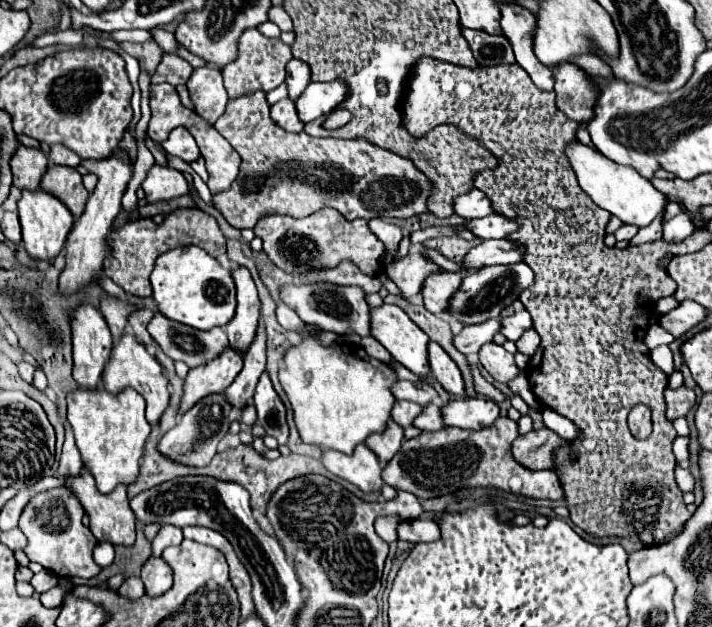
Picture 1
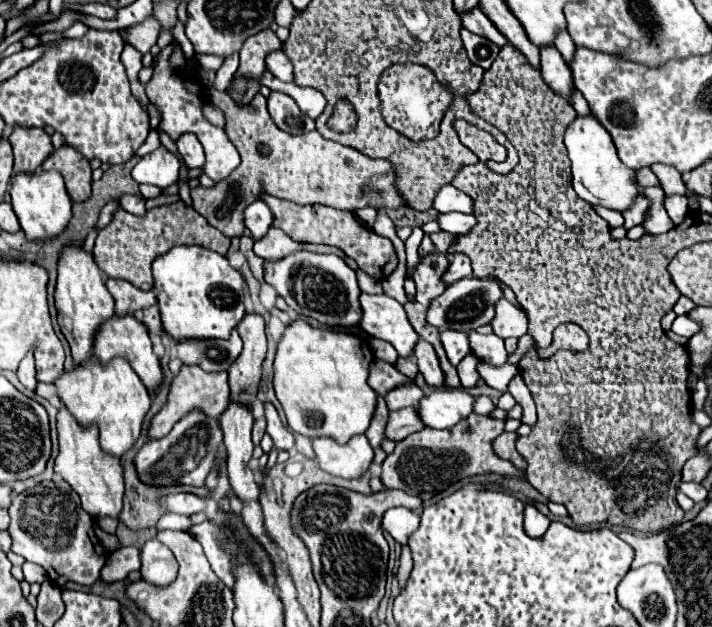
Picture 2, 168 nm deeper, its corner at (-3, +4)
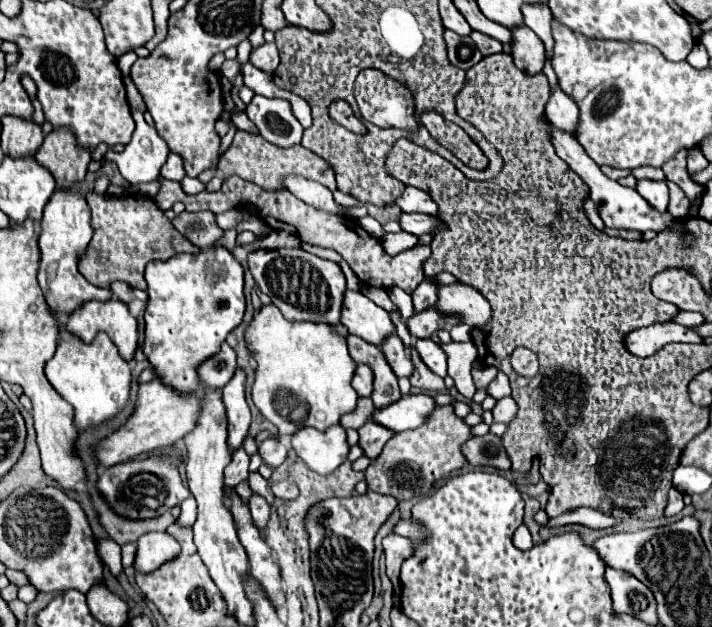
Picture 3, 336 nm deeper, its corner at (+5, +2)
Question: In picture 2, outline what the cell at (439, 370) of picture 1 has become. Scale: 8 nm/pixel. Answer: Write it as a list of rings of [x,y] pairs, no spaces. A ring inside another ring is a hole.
[[[420,339],[420,341],[416,343],[416,347],[414,347],[414,357],[416,357],[416,363],[418,363],[420,373],[426,377],[426,383],[428,383],[428,385],[434,385],[434,387],[444,387],[446,375],[444,375],[444,371],[442,371],[442,367],[440,367],[440,361],[438,361],[438,357],[436,357],[434,347],[432,347],[428,341]]]

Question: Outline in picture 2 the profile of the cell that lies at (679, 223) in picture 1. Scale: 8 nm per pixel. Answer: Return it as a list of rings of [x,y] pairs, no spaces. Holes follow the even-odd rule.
[[[684,195],[666,197],[666,211],[670,219],[674,221],[674,225],[680,225],[688,215],[688,199]]]

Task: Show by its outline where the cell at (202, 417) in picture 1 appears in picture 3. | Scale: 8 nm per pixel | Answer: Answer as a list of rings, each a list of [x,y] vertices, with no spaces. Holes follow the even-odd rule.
[[[150,457],[144,461],[126,461],[114,467],[108,467],[98,477],[96,489],[110,505],[114,513],[124,519],[154,519],[160,517],[164,511],[180,505],[190,491],[184,487],[178,465],[182,461],[178,457]]]

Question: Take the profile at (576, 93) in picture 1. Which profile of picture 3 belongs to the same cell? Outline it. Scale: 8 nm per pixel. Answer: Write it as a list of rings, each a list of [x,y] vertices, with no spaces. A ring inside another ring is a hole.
[[[518,25],[516,29],[510,29],[512,41],[510,41],[510,53],[514,59],[514,65],[526,73],[540,73],[544,65],[544,45],[532,33],[528,27]]]

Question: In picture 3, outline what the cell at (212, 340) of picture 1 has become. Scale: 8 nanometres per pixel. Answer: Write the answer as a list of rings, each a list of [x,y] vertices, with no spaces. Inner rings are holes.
[[[228,343],[222,345],[218,355],[210,357],[198,367],[200,381],[212,389],[222,389],[232,379],[234,371],[236,371],[236,353]]]

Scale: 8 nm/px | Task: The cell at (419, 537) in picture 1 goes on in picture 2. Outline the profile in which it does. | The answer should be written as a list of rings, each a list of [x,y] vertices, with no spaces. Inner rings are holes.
[[[406,543],[406,545],[402,547],[402,555],[400,555],[400,569],[398,569],[400,587],[404,587],[404,583],[406,583],[408,575],[410,575],[410,571],[412,571],[412,549],[410,549],[410,545]]]

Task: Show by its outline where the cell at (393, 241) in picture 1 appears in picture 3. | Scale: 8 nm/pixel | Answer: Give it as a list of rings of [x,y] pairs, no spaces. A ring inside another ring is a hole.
[[[400,231],[400,233],[384,233],[382,239],[380,239],[380,245],[388,255],[398,255],[400,251],[412,249],[416,243],[418,243],[418,237],[408,235],[404,231]]]

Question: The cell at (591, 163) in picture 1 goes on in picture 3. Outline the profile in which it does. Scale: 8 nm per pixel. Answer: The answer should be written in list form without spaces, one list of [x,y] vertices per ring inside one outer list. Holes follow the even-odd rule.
[[[554,87],[546,105],[546,117],[558,129],[574,133],[578,125],[578,107],[574,105],[574,101],[568,99],[568,95],[562,93],[560,87]]]

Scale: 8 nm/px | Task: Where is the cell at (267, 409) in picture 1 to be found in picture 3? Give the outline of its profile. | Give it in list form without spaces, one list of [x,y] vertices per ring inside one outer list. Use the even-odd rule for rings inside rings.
[[[264,439],[264,441],[258,445],[258,453],[260,453],[262,461],[264,461],[270,469],[276,469],[278,465],[282,465],[282,463],[286,461],[288,449],[286,449],[286,447],[280,447],[280,441],[276,441],[276,439]]]

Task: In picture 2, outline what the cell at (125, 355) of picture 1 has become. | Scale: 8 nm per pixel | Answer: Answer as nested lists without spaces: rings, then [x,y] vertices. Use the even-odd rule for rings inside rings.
[[[126,315],[122,319],[110,319],[106,321],[98,333],[96,333],[96,341],[94,341],[94,355],[100,359],[100,363],[108,363],[114,357],[122,357],[130,363],[130,367],[138,373],[138,377],[142,379],[142,383],[146,385],[146,389],[150,391],[150,397],[156,397],[156,389],[158,385],[162,385],[164,381],[164,373],[160,367],[158,357],[152,353],[152,343],[148,337],[148,329],[144,323],[138,323],[132,315]]]

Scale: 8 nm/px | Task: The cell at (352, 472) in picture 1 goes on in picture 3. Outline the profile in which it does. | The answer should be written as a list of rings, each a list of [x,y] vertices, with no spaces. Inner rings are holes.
[[[332,425],[332,429],[326,431],[312,427],[298,429],[298,433],[292,435],[292,447],[296,455],[320,475],[332,473],[348,455],[346,431],[340,425]]]

